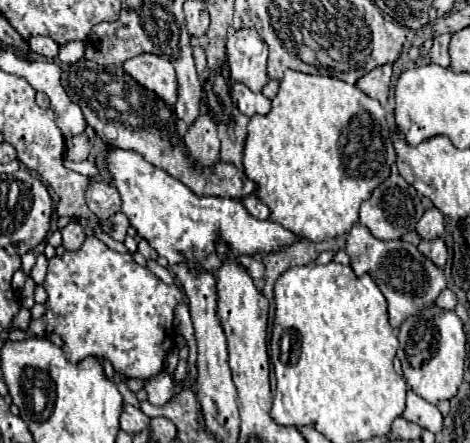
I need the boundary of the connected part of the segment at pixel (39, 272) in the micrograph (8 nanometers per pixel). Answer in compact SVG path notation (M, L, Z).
M40 254L36 258L36 264L34 264L32 272L30 272L30 276L32 276L32 280L34 280L36 286L40 286L44 282L44 278L46 278L46 264L48 264L48 260L44 258L44 254Z

